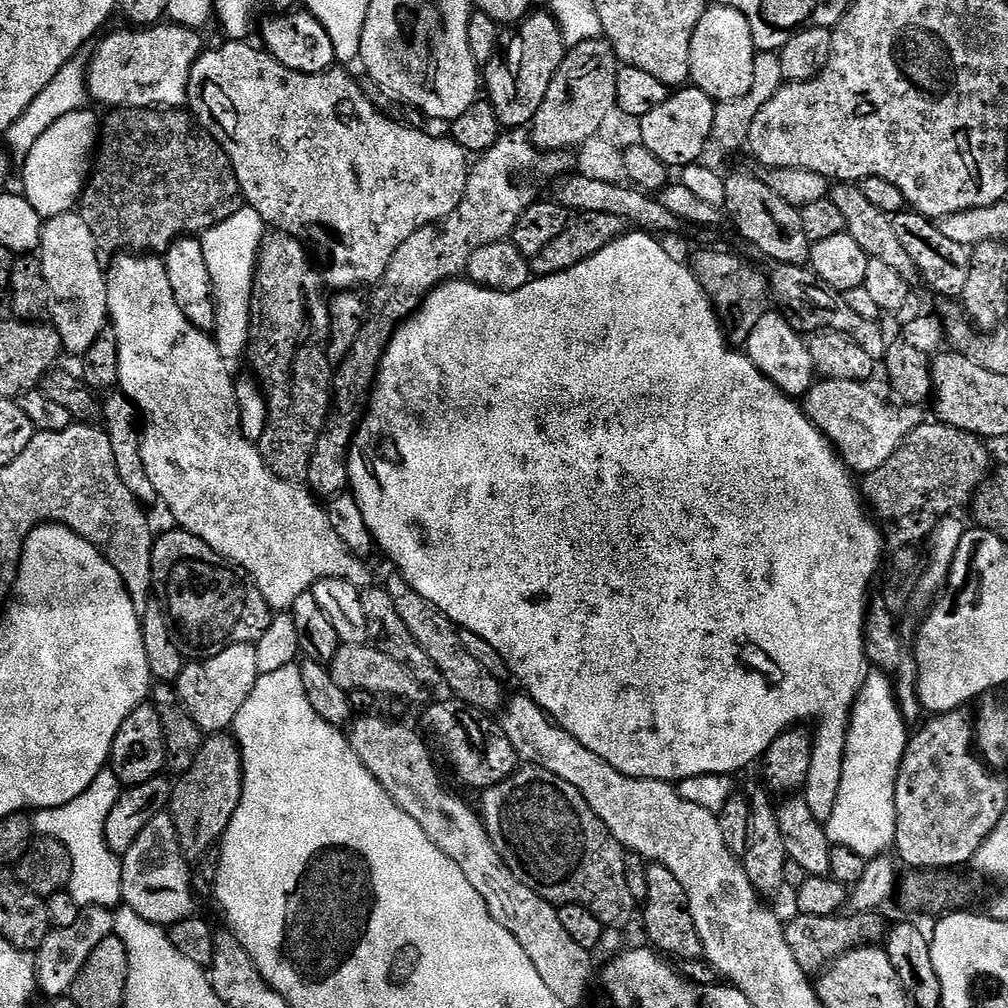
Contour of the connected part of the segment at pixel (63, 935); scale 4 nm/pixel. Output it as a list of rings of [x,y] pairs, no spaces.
[[[85,908],[75,919],[75,923],[66,929],[53,927],[51,934],[42,942],[35,953],[36,982],[41,989],[49,992],[49,997],[60,998],[71,993],[72,984],[82,974],[82,966],[86,966],[86,958],[94,954],[94,949],[102,943],[102,938],[110,938],[115,930],[116,913],[110,908]]]

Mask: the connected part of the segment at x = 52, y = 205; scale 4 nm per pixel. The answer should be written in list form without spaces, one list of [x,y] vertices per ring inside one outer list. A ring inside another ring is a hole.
[[[88,111],[71,112],[58,118],[58,122],[54,122],[54,126],[50,126],[50,130],[46,130],[46,134],[38,138],[38,142],[34,142],[34,150],[23,157],[22,195],[28,199],[30,206],[34,206],[34,210],[38,210],[42,218],[66,214],[80,203],[80,195],[90,176],[90,165],[98,148],[102,127],[98,116],[96,120],[95,114]]]

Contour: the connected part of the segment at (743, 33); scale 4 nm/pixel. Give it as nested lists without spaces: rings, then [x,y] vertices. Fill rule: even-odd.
[[[722,2],[713,3],[702,14],[690,42],[691,83],[717,102],[742,98],[754,82],[756,53],[750,22],[744,15]]]

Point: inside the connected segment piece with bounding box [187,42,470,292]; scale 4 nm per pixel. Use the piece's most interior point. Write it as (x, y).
(314, 147)

